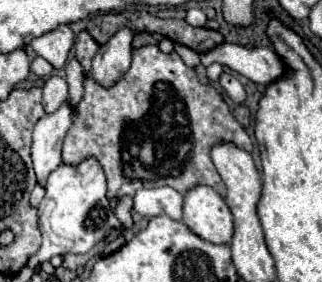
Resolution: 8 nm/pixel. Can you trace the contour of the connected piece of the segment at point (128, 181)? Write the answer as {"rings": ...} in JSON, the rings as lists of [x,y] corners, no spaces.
{"rings":[[[146,45],[132,51],[132,67],[126,75],[114,83],[114,87],[104,89],[92,77],[86,75],[84,99],[78,105],[78,115],[70,131],[64,137],[62,163],[78,165],[82,159],[94,157],[108,181],[108,199],[120,199],[124,195],[134,195],[138,189],[152,189],[170,185],[180,193],[186,193],[198,185],[212,187],[218,195],[226,195],[226,187],[214,169],[210,159],[210,147],[214,143],[234,143],[244,151],[252,151],[252,139],[242,129],[242,125],[232,117],[222,95],[212,85],[202,85],[196,71],[180,59],[178,53],[162,53],[156,45]]]}

